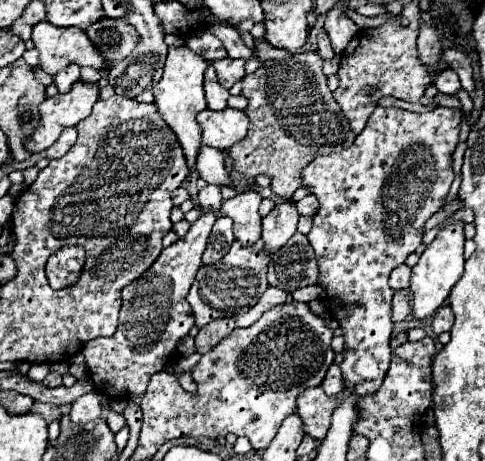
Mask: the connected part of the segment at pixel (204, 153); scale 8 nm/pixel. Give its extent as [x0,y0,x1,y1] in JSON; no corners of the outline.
[196,146,252,193]

